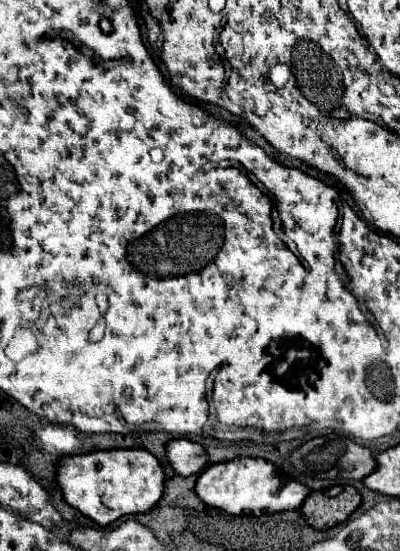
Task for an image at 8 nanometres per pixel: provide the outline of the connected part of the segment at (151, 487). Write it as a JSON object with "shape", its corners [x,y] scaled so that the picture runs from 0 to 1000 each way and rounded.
{"shape":[[[355,813],[255,817],[150,835],[145,878],[175,918],[250,955],[275,955],[315,933],[375,929],[410,900],[410,849],[400,835]]]}

